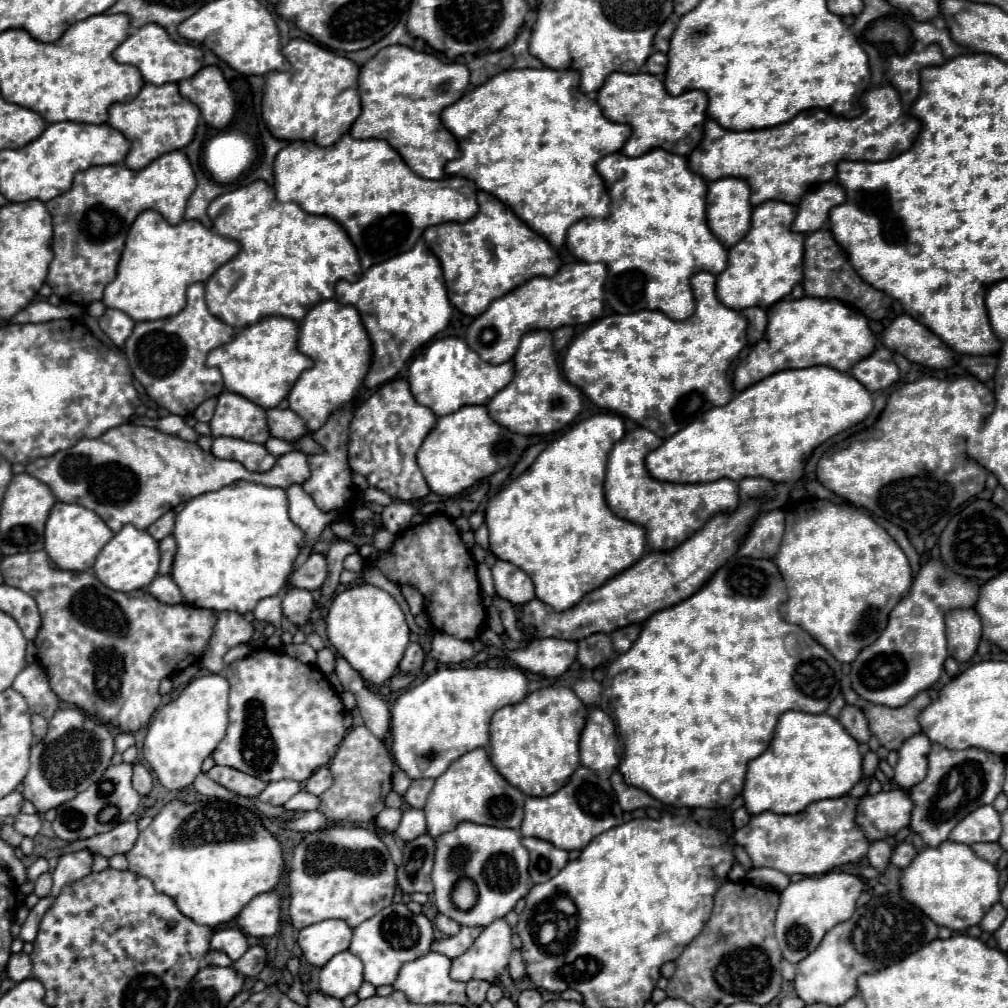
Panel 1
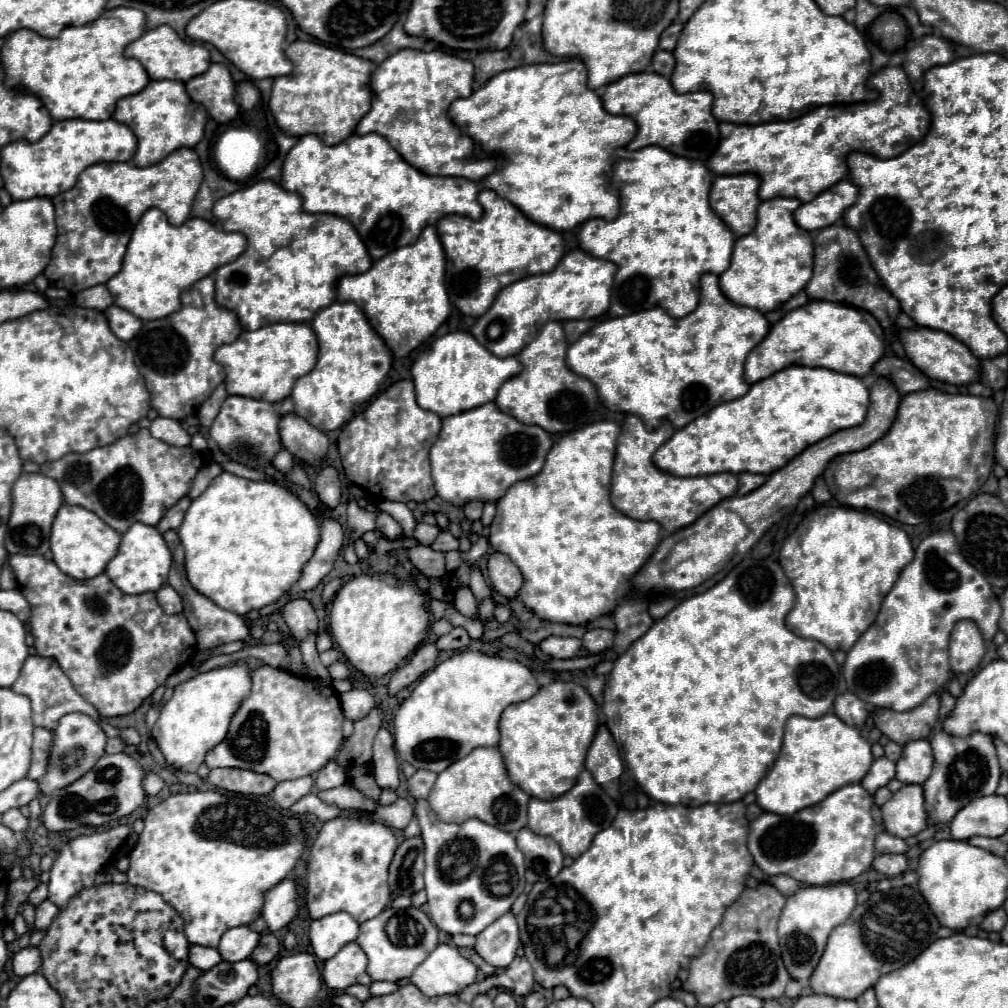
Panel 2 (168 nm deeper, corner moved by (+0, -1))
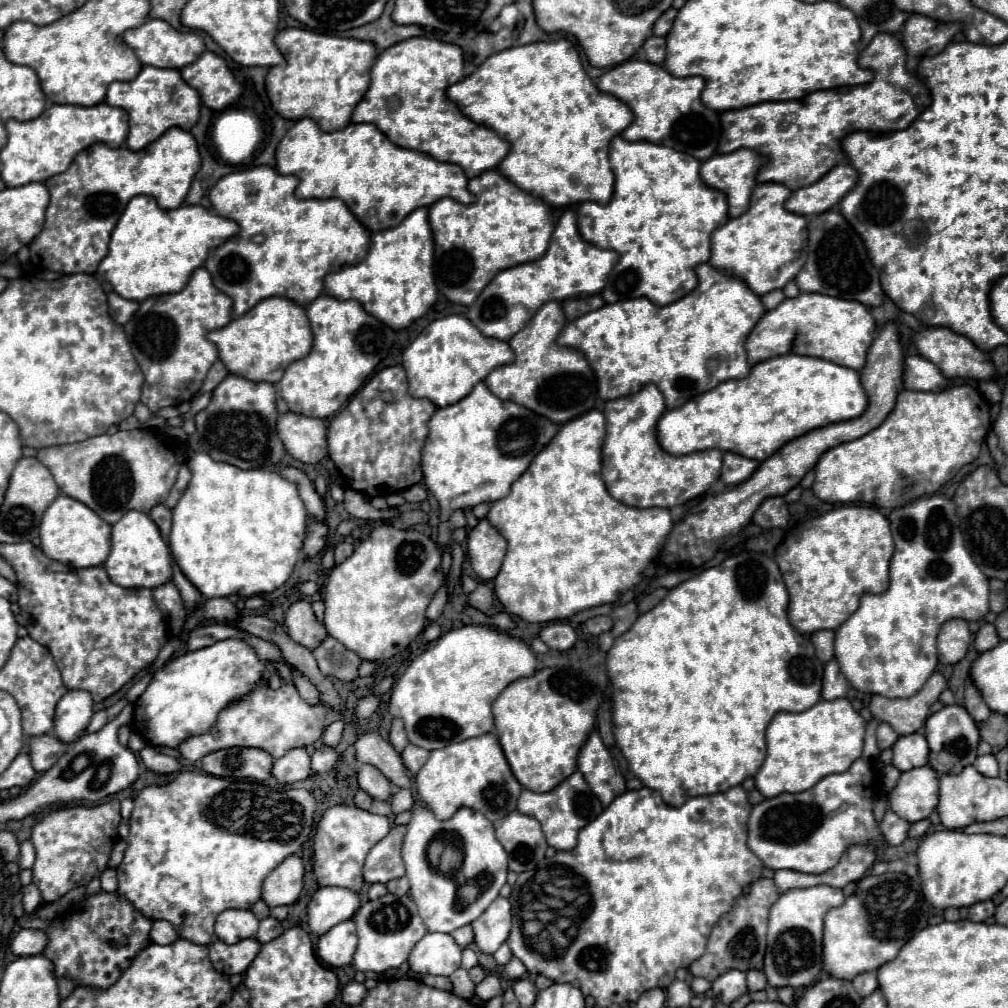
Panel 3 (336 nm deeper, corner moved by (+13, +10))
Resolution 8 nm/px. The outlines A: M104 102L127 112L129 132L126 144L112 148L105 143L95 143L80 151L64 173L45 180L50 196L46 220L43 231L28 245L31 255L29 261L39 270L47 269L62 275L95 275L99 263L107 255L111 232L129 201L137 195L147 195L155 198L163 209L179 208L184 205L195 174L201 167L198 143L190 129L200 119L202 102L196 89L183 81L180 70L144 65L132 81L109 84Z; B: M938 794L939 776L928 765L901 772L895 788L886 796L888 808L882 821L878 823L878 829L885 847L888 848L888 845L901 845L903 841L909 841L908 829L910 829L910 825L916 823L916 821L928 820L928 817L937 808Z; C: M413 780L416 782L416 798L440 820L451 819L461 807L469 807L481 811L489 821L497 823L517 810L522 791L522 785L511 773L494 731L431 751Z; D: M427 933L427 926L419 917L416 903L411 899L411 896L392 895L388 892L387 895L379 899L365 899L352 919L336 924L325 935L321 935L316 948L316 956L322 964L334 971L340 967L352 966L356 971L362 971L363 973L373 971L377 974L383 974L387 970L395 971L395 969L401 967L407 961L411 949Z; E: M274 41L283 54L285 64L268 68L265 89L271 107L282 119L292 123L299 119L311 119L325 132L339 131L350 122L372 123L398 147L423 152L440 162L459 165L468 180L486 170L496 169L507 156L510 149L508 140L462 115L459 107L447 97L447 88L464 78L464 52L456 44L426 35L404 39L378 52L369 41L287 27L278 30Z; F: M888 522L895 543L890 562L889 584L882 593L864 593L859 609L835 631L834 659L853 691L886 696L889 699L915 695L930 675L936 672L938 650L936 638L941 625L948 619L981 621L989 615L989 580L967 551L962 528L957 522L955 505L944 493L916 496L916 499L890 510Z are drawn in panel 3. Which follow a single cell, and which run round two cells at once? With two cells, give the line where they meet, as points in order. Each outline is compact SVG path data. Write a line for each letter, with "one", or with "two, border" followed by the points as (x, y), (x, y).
A: two, border (189, 131), (178, 126), (172, 126), (140, 150), (132, 150), (125, 146)
B: two, border (887, 808), (890, 808), (898, 816), (906, 819), (911, 824)
C: one
D: two, border (352, 919), (357, 937), (357, 944), (351, 960), (352, 965)
E: two, border (378, 52), (369, 69), (368, 86), (363, 96), (354, 106), (350, 121)
F: one

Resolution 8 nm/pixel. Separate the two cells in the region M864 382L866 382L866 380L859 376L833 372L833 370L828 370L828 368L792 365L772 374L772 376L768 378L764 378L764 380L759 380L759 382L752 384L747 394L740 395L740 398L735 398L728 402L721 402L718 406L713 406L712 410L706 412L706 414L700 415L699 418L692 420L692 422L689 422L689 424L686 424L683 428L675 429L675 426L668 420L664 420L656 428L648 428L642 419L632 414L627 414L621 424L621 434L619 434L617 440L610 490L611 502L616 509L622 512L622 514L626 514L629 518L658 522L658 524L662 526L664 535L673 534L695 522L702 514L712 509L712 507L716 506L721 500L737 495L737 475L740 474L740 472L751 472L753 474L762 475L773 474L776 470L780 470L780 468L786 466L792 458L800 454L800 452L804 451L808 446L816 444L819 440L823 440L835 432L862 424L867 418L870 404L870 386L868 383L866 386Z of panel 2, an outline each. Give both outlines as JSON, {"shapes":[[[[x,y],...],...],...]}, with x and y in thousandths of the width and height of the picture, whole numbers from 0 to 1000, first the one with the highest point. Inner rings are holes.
{"shapes":[[[[786,362],[774,367],[758,377],[753,377],[749,381],[744,383],[741,391],[734,392],[734,395],[729,395],[723,397],[722,399],[715,399],[712,403],[707,403],[706,407],[700,409],[700,411],[694,412],[690,417],[687,417],[684,421],[681,421],[678,425],[670,426],[669,432],[666,433],[659,438],[657,442],[654,442],[653,446],[648,453],[648,458],[651,462],[659,468],[664,470],[669,470],[671,472],[677,473],[687,473],[687,472],[701,472],[703,470],[712,470],[715,468],[724,468],[725,470],[732,471],[734,468],[745,468],[747,470],[764,471],[770,466],[774,466],[777,462],[780,462],[786,454],[791,450],[798,447],[802,442],[810,440],[813,437],[816,437],[820,433],[824,433],[828,429],[837,427],[839,425],[846,425],[855,421],[860,415],[861,404],[863,401],[862,386],[863,383],[860,380],[857,381],[859,377],[852,373],[844,373],[843,371],[835,371],[834,369],[826,369],[826,367],[821,367],[821,365],[813,364],[801,364]]],[[[622,411],[616,421],[611,442],[610,456],[606,476],[606,498],[617,510],[624,514],[636,517],[650,517],[657,522],[659,531],[665,531],[687,520],[700,507],[706,505],[715,496],[731,491],[731,471],[724,468],[703,470],[701,472],[677,473],[659,468],[648,458],[649,450],[654,442],[662,438],[669,432],[670,423],[663,417],[659,417],[651,425],[643,425],[640,419],[627,411]]]]}

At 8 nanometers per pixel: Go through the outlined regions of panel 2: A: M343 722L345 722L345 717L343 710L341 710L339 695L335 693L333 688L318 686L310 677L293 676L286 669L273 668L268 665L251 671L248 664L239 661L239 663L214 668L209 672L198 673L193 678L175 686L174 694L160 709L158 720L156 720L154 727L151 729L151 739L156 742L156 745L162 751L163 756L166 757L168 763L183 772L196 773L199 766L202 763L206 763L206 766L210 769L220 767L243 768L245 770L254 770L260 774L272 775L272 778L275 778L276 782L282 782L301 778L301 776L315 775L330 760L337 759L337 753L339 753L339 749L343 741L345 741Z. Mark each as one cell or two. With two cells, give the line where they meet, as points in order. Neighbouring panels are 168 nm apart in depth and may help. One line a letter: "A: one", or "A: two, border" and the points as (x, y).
A: two, border (251, 671), (251, 688), (249, 693), (231, 717), (225, 736), (204, 756), (204, 762)

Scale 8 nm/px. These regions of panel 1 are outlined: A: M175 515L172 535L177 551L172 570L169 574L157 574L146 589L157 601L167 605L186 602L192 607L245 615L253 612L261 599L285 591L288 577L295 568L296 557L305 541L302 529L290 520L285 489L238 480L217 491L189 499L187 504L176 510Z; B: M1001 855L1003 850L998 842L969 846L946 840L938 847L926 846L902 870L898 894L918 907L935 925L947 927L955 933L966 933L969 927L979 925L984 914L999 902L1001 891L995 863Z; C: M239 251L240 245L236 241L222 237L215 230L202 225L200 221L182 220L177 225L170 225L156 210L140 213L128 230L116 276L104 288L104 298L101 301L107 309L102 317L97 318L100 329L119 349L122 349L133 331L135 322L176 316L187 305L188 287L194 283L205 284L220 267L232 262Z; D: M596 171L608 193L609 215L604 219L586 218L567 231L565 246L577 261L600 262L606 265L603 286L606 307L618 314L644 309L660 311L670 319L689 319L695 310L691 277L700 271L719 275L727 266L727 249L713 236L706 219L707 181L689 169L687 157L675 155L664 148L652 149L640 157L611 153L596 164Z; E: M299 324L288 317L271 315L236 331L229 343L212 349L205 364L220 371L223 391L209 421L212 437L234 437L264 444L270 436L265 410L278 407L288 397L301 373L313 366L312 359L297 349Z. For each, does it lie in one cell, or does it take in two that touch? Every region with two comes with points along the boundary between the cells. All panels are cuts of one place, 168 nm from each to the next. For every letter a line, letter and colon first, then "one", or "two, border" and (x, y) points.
A: two, border (168, 574), (178, 587), (183, 601)
B: two, border (971, 846), (971, 850), (981, 859), (994, 864)
C: two, border (107, 309), (117, 308), (134, 322)
D: one
E: two, border (224, 389), (255, 402), (264, 410)

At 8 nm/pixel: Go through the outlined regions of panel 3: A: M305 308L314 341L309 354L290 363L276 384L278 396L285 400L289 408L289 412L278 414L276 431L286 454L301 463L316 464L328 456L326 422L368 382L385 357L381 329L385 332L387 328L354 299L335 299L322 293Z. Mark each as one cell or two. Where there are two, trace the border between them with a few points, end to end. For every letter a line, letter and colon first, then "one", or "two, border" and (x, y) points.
A: two, border (289, 411), (320, 418), (325, 422)

